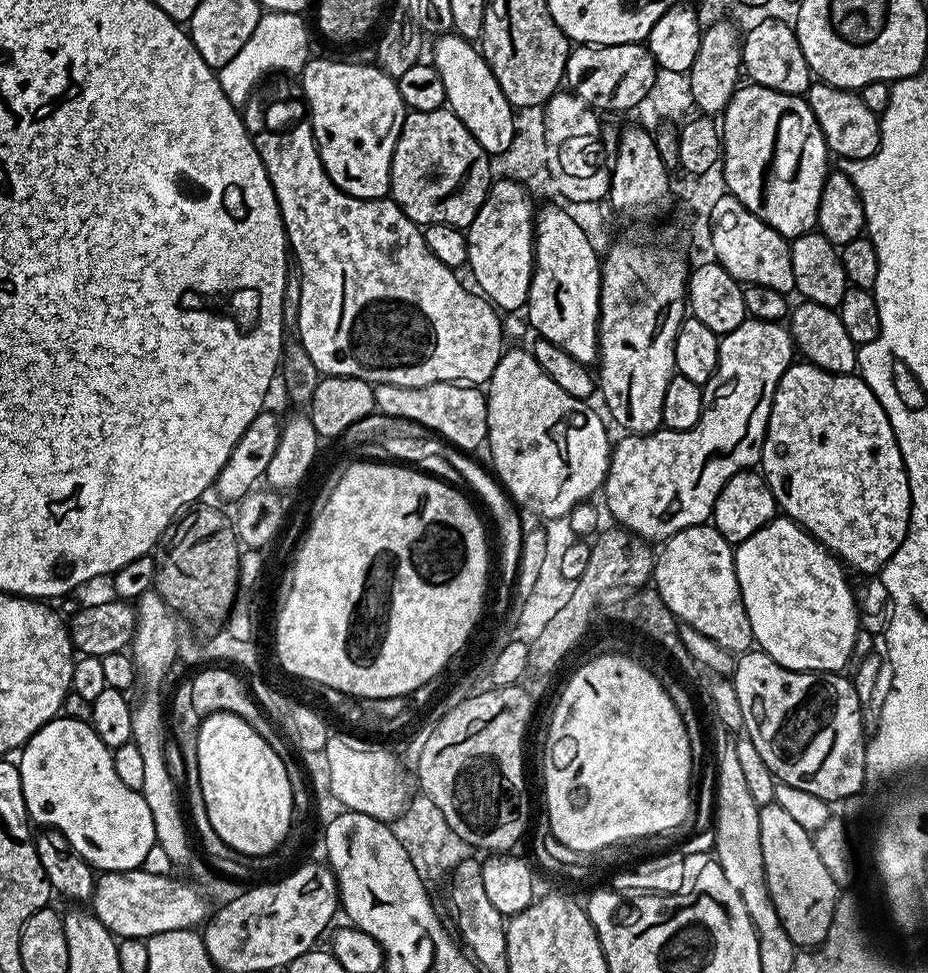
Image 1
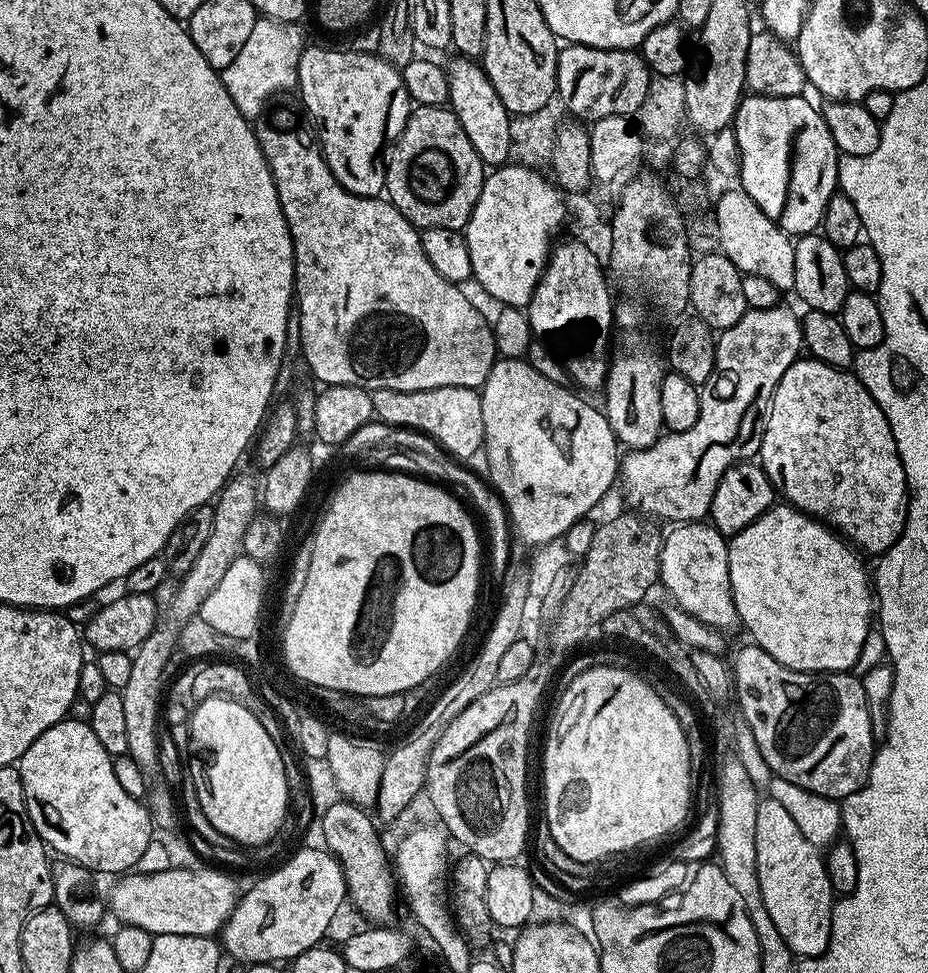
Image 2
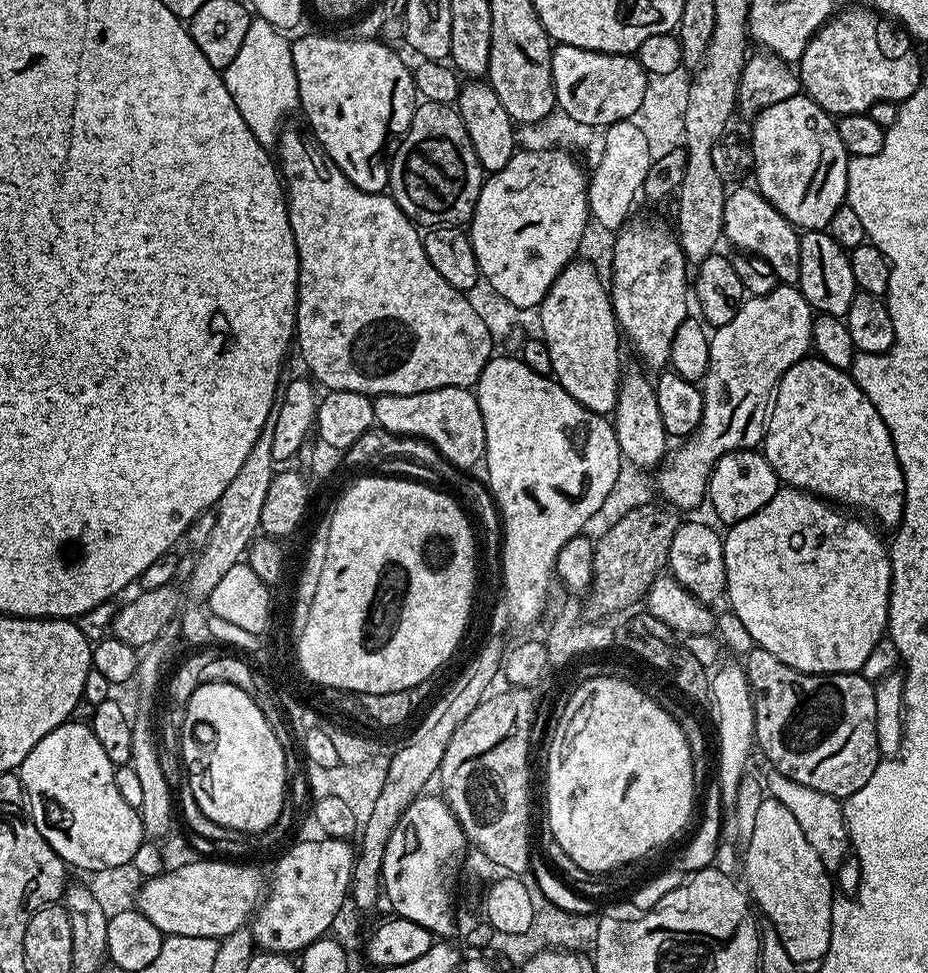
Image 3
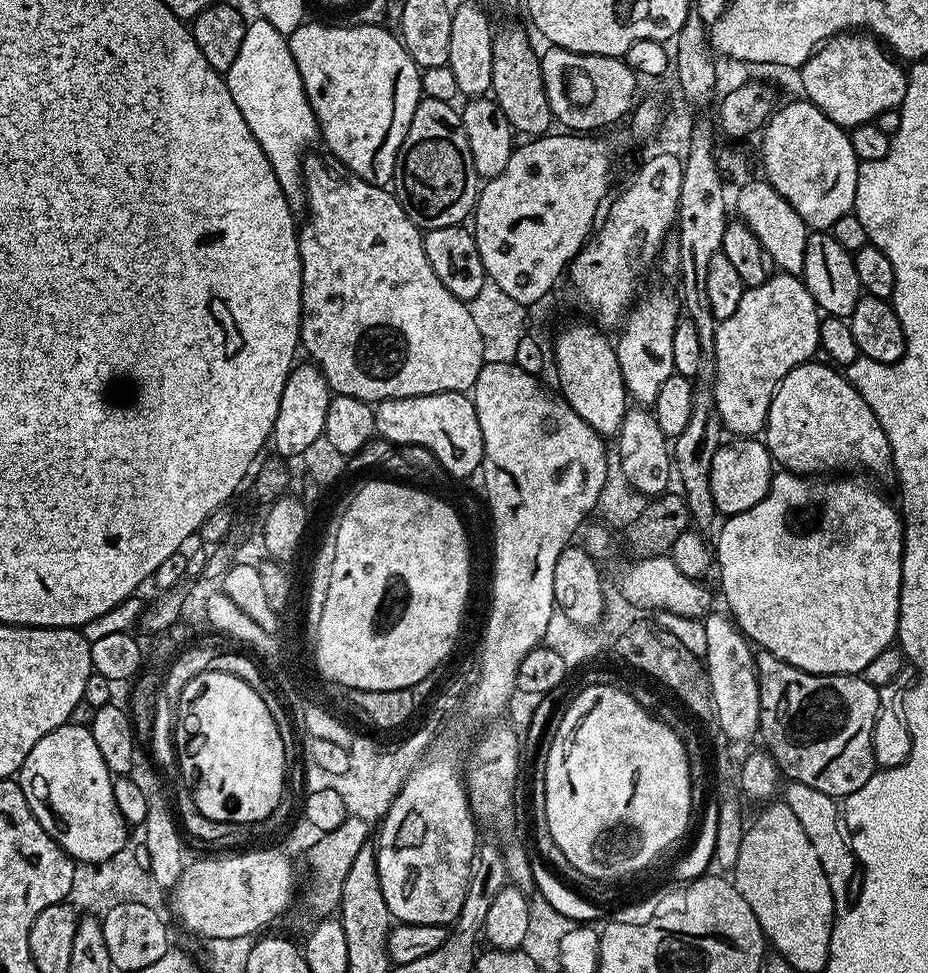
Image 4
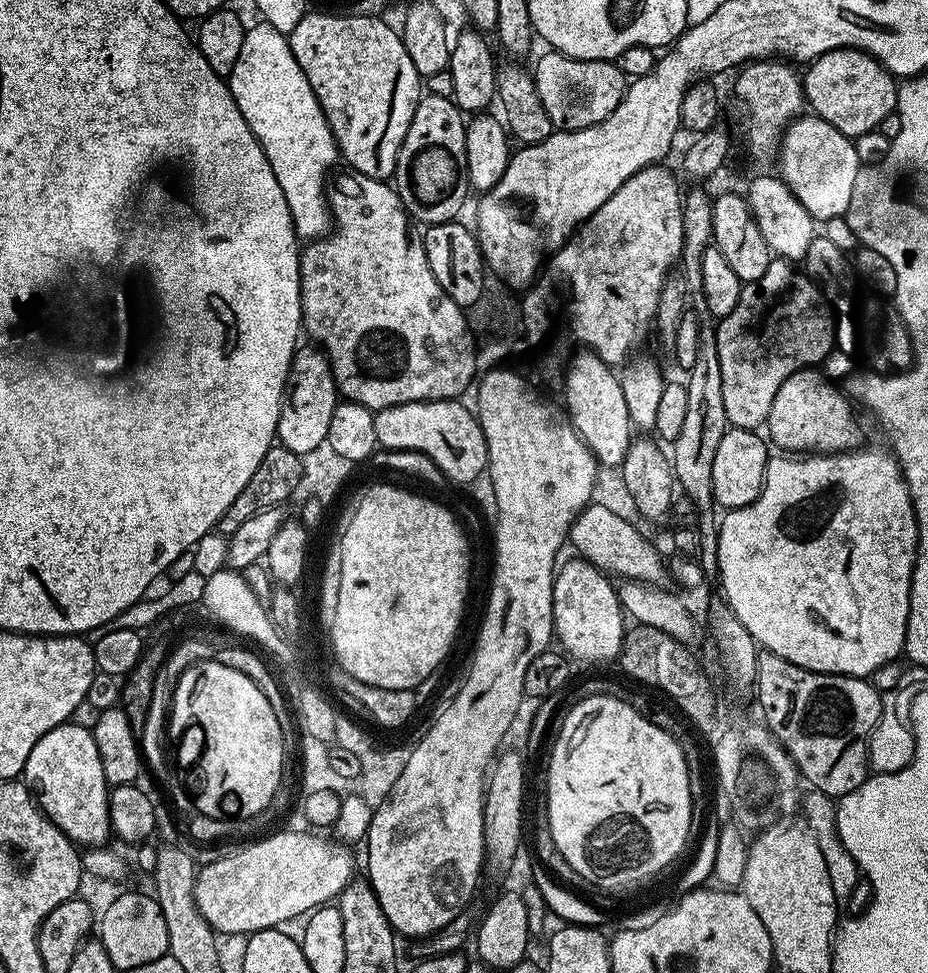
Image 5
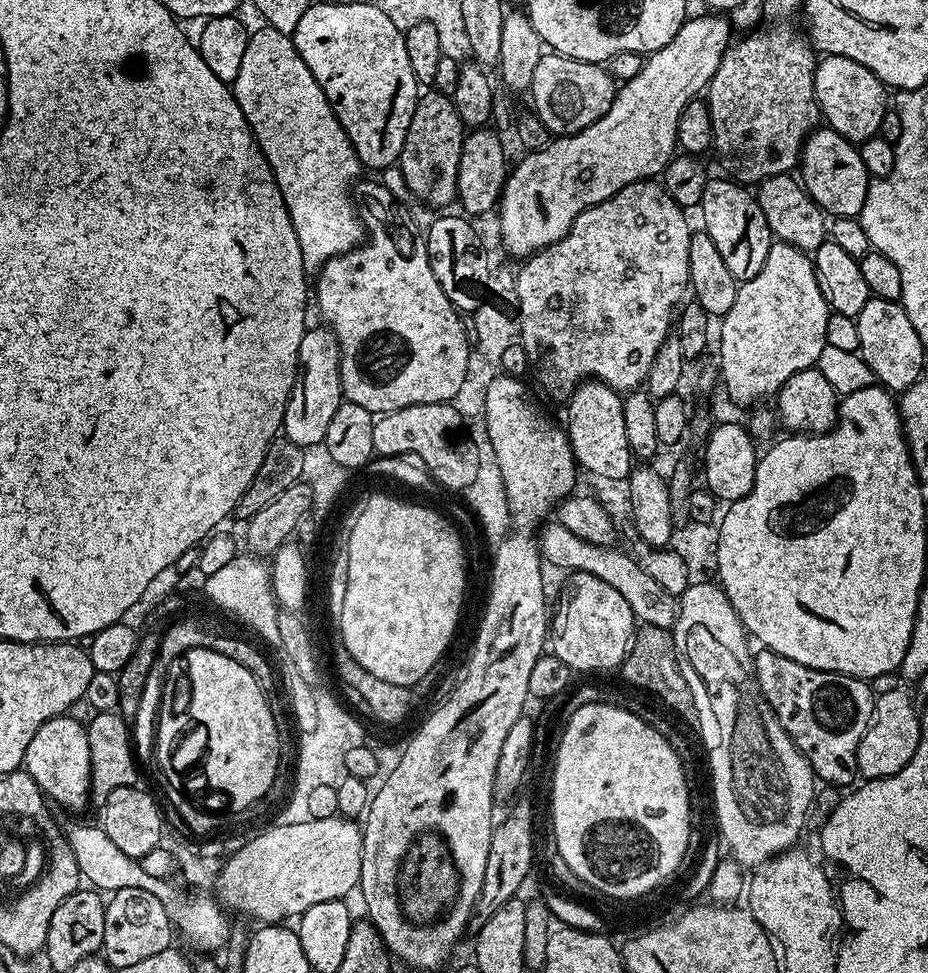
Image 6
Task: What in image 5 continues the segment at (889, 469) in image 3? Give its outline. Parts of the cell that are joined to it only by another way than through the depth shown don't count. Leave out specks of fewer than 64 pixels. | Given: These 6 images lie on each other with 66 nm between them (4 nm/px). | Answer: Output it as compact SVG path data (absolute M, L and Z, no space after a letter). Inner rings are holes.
M811 367L802 368L778 386L766 421L767 439L773 445L776 443L784 454L827 454L859 449L860 424L852 413L853 401L823 371L812 371Z

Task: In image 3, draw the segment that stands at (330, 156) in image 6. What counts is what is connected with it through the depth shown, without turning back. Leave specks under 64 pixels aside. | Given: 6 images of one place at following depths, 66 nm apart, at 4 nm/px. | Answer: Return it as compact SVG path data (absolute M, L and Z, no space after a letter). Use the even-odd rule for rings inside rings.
M259 18L253 19L250 30L246 30L238 55L228 68L223 69L224 85L230 90L230 98L234 98L234 106L238 106L238 114L242 114L246 126L250 126L250 134L258 138L263 148L269 150L277 147L285 127L284 119L300 108L298 94L298 78L294 74L292 46L281 29L270 22Z

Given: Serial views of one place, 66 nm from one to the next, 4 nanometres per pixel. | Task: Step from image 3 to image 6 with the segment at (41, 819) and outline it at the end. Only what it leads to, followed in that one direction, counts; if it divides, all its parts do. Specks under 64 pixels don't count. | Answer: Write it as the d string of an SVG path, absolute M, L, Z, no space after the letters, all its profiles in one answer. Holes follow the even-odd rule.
M67 714L50 718L38 726L30 746L26 746L23 767L38 782L45 797L53 805L61 804L64 808L84 808L90 801L92 786L92 767L90 766L90 742L85 725L74 722Z

